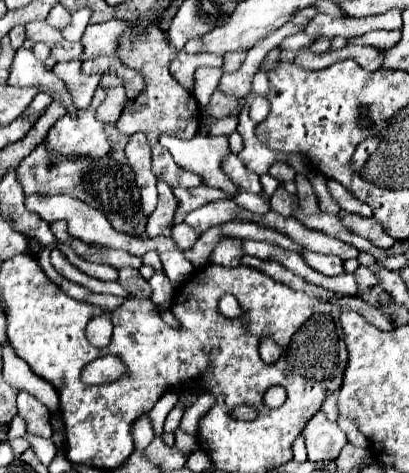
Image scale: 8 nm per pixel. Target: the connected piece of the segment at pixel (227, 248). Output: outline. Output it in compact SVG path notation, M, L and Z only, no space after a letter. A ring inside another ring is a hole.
M224 238L214 248L214 252L210 256L210 262L220 264L220 266L240 266L240 258L242 258L242 250L240 250L238 240Z

